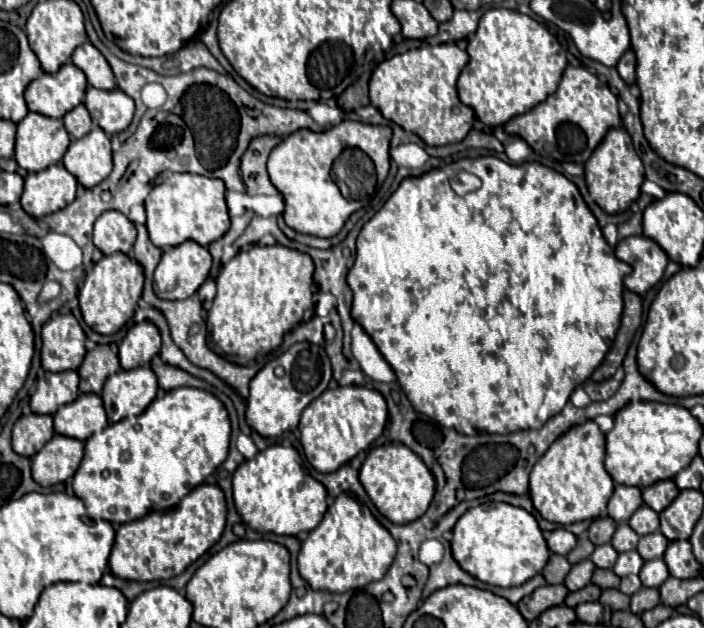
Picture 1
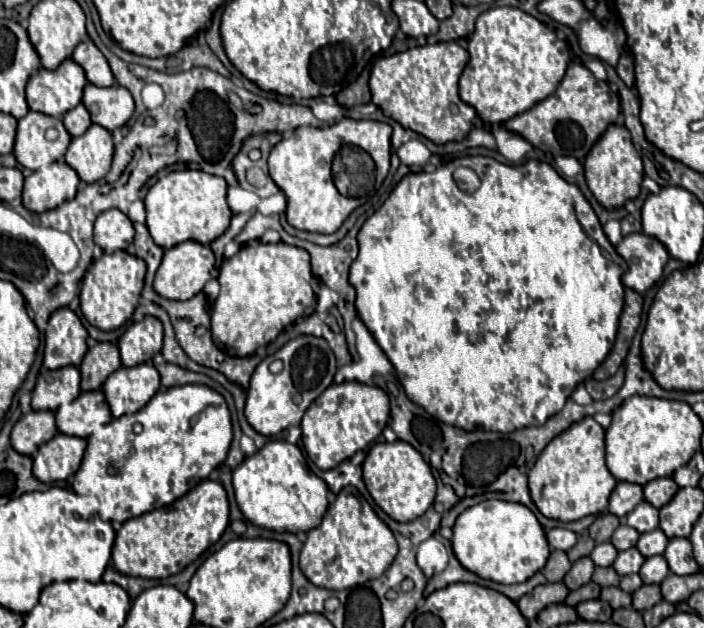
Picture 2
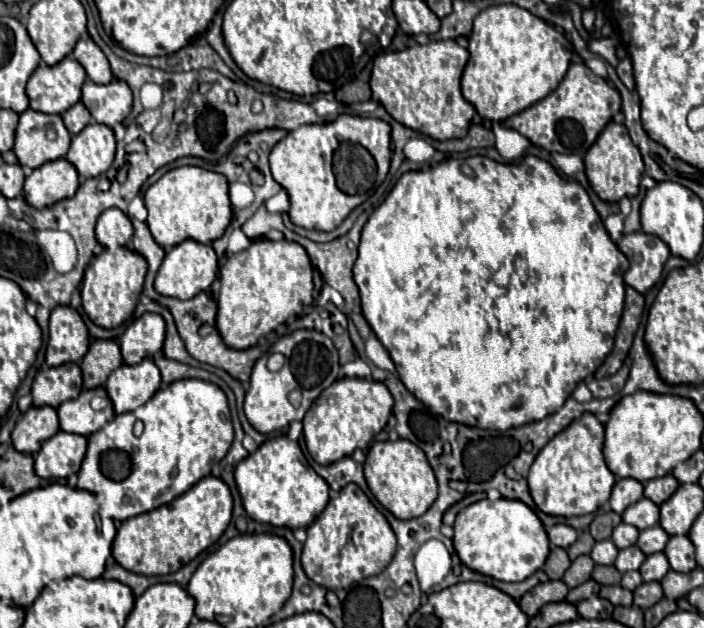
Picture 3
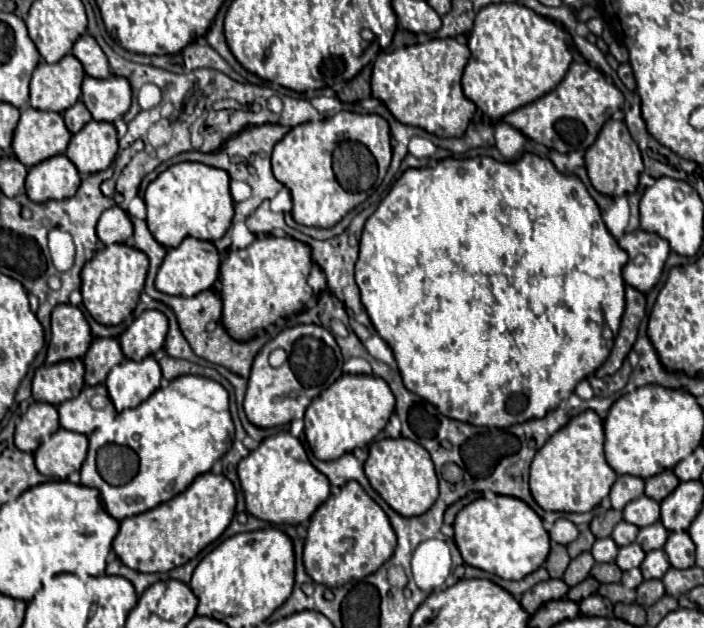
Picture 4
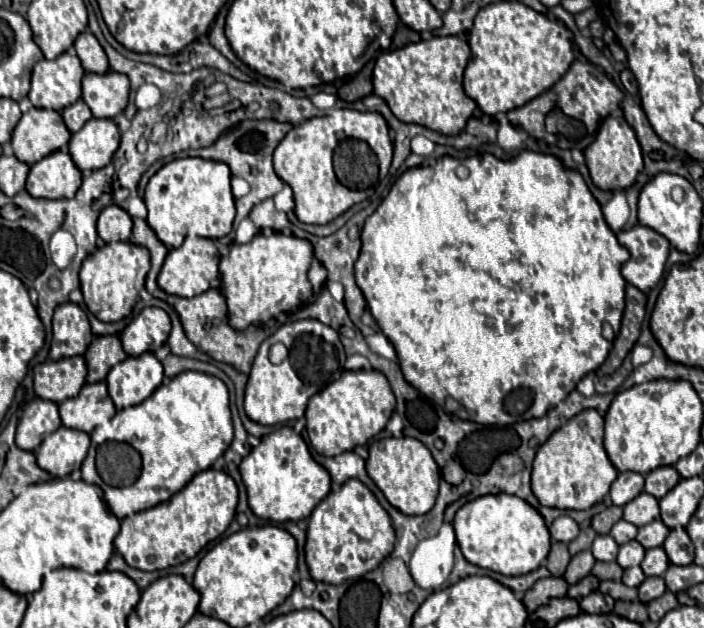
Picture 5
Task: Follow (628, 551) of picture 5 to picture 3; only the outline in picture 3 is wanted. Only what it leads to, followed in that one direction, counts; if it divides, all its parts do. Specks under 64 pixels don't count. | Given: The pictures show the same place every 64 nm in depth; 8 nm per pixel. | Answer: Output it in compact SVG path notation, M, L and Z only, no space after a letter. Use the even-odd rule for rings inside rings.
M630 546L630 548L624 548L618 552L618 558L614 562L614 566L624 574L624 572L630 572L630 570L638 570L644 562L644 554L638 546Z

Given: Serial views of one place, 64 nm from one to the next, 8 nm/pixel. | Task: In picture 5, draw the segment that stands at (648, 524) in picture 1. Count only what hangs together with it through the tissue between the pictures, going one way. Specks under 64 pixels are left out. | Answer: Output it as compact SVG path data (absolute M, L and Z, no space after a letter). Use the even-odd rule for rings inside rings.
M646 492L638 494L634 500L630 500L624 506L624 520L632 522L634 526L644 526L650 524L652 520L656 520L660 516L658 510L658 500Z

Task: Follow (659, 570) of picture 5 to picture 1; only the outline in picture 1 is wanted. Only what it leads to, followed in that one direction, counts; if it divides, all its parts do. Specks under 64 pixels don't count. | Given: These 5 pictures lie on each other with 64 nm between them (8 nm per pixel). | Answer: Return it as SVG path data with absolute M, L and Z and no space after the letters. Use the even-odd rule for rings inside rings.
M662 558L656 560L648 560L642 570L640 570L640 580L646 588L660 588L660 584L668 578L668 568L666 562Z

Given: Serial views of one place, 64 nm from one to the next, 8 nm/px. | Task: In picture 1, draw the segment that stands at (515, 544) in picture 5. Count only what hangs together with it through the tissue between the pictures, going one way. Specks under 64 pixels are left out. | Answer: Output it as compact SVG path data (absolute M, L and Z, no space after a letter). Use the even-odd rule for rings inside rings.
M486 502L464 512L452 538L452 556L464 572L492 586L520 586L536 576L550 558L550 550L536 518L524 508L506 502Z

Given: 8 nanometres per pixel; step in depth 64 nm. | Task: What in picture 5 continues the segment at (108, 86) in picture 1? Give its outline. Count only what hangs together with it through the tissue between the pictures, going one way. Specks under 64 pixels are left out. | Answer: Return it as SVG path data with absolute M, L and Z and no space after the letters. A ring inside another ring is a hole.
M82 32L74 42L76 56L80 58L86 72L108 72L108 58L92 32Z

